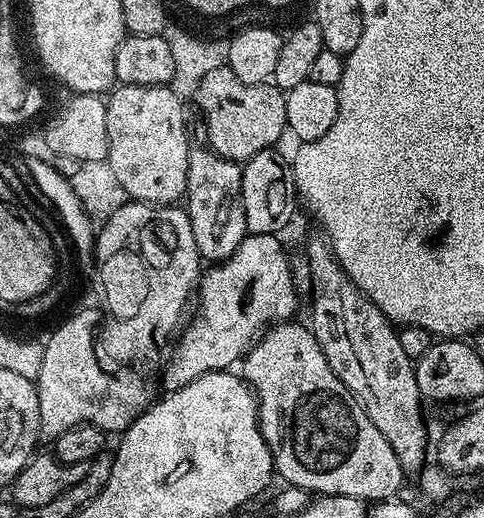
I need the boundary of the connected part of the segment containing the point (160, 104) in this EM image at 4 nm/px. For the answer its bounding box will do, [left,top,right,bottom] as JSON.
[106,85,192,206]

